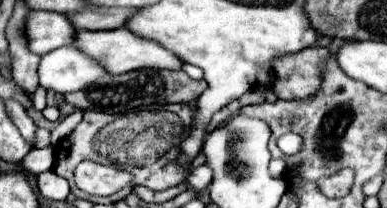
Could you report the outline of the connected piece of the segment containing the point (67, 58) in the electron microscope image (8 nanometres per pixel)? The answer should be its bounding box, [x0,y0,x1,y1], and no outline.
[39,46,109,94]

